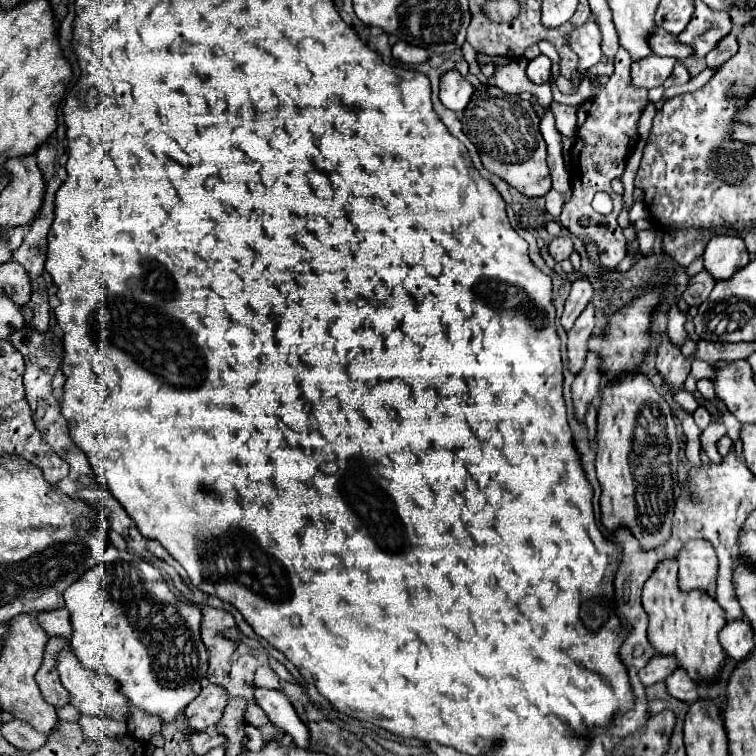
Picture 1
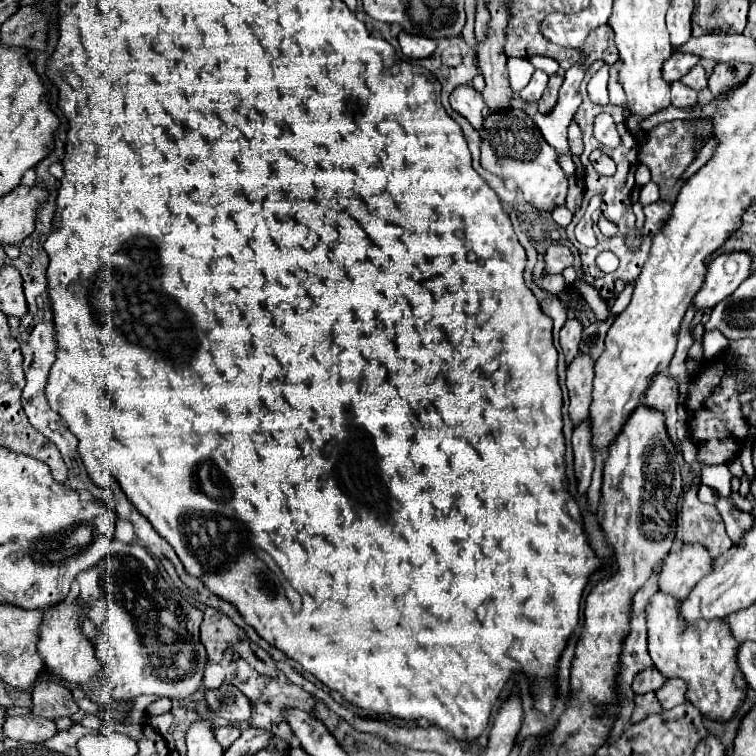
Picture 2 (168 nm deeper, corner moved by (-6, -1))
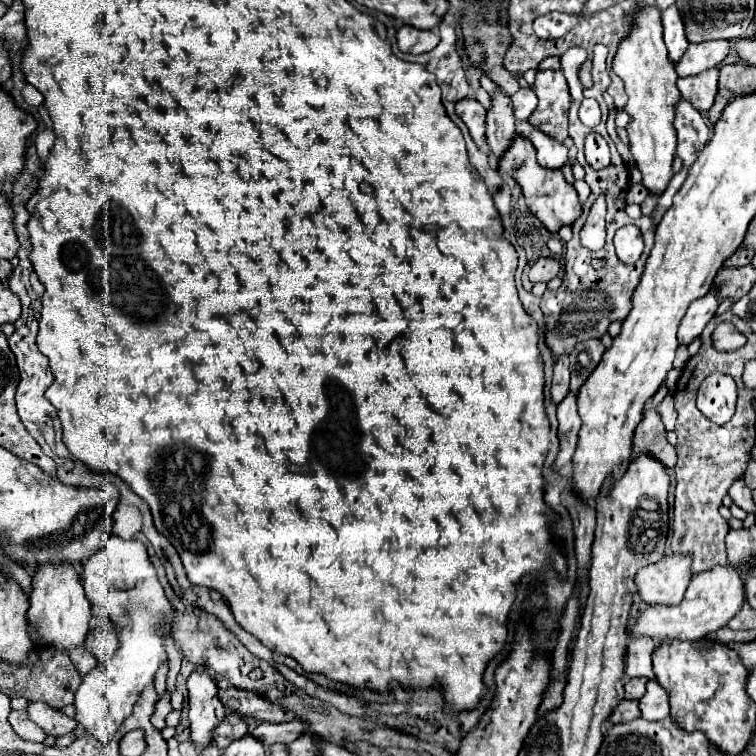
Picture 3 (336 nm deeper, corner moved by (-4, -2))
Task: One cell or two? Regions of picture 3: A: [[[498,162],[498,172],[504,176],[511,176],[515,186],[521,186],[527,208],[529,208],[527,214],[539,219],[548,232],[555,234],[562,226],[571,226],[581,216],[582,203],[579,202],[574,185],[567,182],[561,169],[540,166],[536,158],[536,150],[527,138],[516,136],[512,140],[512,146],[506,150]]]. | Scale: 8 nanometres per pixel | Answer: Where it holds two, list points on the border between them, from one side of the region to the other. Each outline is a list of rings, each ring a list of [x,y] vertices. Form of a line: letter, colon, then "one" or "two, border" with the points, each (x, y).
A: one

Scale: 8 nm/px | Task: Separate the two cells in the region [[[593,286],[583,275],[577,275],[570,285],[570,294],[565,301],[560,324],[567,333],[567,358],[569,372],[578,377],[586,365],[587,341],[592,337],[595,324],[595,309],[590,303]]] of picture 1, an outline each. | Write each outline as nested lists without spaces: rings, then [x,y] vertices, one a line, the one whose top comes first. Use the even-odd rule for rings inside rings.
[[[577,275],[576,280],[570,285],[570,294],[565,301],[563,316],[560,318],[560,324],[565,332],[569,332],[579,315],[590,304],[594,294],[593,286],[583,275]]]
[[[593,303],[586,306],[586,309],[579,315],[573,328],[567,333],[567,358],[569,358],[569,372],[578,377],[586,365],[588,354],[587,341],[592,337],[595,324],[595,309]]]

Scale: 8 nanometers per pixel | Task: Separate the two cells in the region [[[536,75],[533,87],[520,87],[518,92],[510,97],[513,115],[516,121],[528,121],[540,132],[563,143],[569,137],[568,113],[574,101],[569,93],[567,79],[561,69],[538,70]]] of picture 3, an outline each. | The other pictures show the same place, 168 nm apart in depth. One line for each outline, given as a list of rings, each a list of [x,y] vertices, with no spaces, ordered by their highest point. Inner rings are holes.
[[[538,70],[533,86],[538,99],[537,108],[528,118],[531,126],[564,142],[569,137],[568,113],[573,103],[567,79],[559,70]]]
[[[520,87],[518,92],[510,97],[510,100],[516,121],[528,121],[538,104],[533,87]]]

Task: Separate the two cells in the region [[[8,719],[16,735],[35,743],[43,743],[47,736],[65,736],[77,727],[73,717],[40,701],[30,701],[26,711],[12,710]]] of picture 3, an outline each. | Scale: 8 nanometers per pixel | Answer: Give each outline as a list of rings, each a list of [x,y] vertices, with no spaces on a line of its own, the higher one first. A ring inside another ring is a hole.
[[[30,701],[28,710],[26,711],[29,719],[35,722],[39,728],[43,729],[46,737],[59,738],[60,736],[74,732],[75,727],[77,727],[77,722],[75,722],[73,717],[71,718],[63,714],[60,712],[60,709],[47,706],[45,702]]]
[[[12,710],[8,719],[16,735],[19,735],[23,740],[43,743],[46,739],[46,733],[29,719],[27,711]]]

